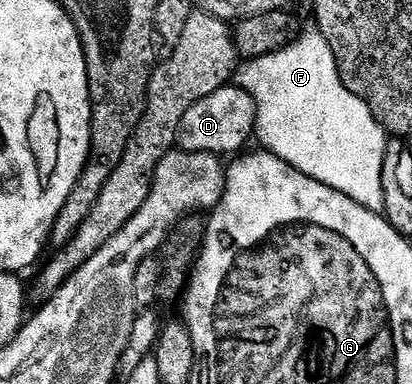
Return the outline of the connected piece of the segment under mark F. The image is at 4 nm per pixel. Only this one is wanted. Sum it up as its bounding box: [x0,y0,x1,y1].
[239,25,387,208]

